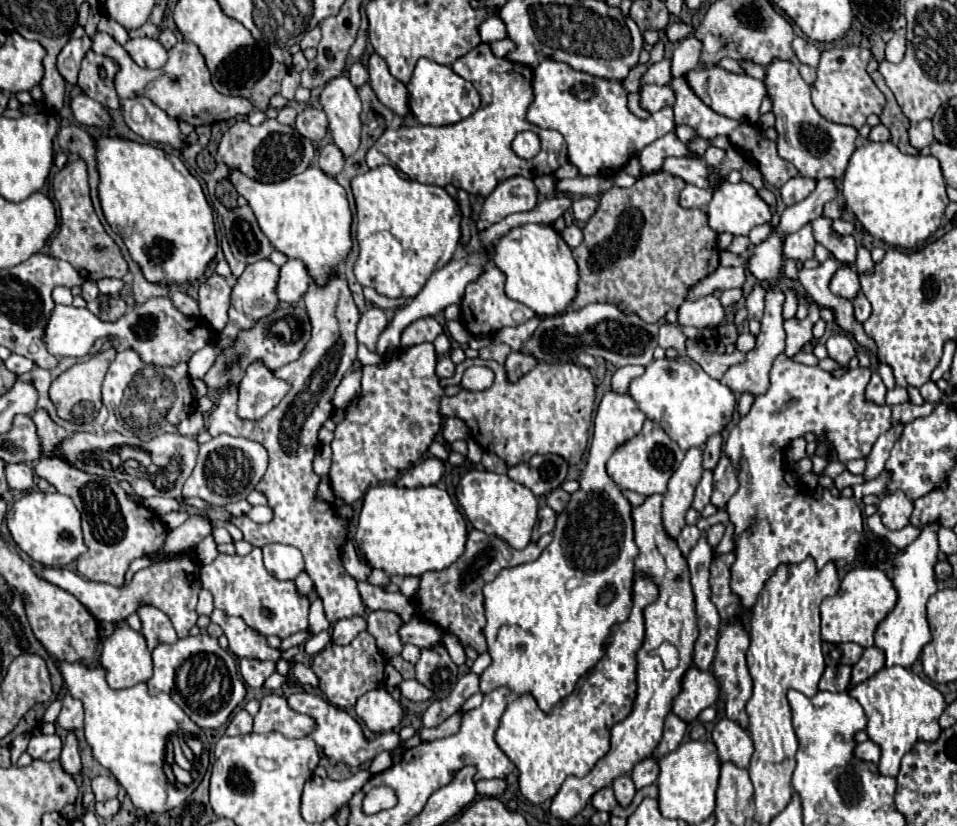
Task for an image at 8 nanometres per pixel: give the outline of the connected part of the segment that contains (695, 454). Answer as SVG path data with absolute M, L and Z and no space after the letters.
M690 448L668 482L668 492L662 502L662 520L670 536L678 536L686 526L684 516L692 506L694 490L702 478L702 448Z

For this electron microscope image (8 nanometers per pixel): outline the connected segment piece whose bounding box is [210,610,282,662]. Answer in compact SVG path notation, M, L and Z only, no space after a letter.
M214 610L210 614L210 620L224 630L224 634L230 642L230 652L236 654L238 658L256 658L256 660L278 662L282 652L278 648L268 646L266 638L258 630L252 630L242 618L228 616L222 610Z

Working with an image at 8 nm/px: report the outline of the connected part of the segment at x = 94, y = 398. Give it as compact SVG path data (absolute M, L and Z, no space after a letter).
M110 348L106 352L100 352L100 354L94 354L90 356L88 360L84 362L78 362L74 364L72 368L68 368L66 372L62 372L50 386L50 398L58 410L58 416L62 420L68 420L68 422L74 422L74 424L86 424L86 422L92 422L96 416L98 416L98 410L102 408L102 396L100 396L100 386L102 386L102 380L108 372L108 366L110 362L116 358L116 350Z

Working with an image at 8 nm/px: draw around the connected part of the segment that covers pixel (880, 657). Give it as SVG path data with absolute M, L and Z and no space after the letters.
M876 646L866 648L862 658L852 666L852 680L848 690L852 690L856 684L872 678L876 672L880 672L884 668L884 654L880 650L876 650Z

